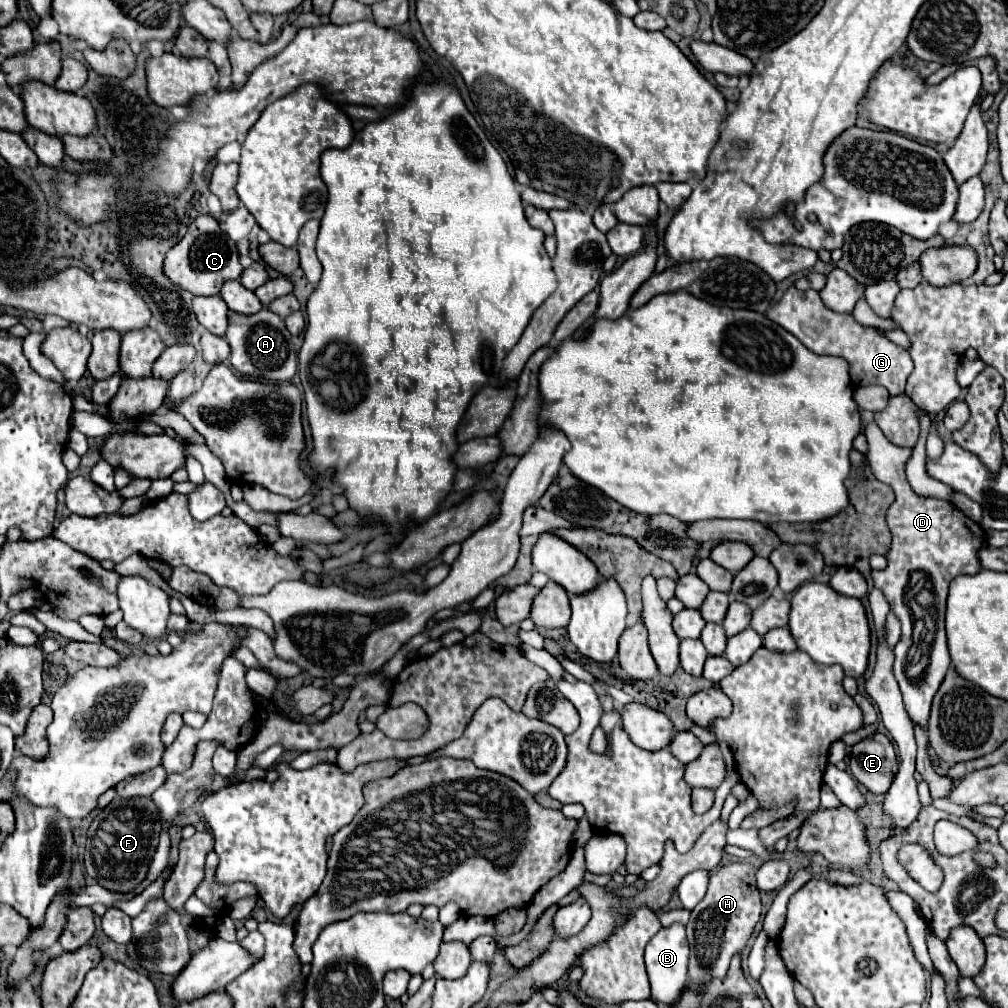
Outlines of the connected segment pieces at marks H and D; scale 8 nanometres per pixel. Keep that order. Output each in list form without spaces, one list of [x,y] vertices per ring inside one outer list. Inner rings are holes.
[[[740,862],[740,864],[730,864],[730,866],[724,866],[724,868],[718,868],[710,874],[710,886],[708,886],[708,892],[704,896],[704,900],[692,910],[692,916],[690,916],[690,922],[686,924],[686,932],[688,932],[688,942],[690,942],[690,948],[692,948],[692,954],[690,954],[690,966],[688,966],[688,974],[690,974],[690,982],[694,986],[698,984],[706,984],[710,982],[712,978],[724,978],[726,972],[728,972],[728,966],[730,966],[730,960],[736,952],[742,952],[754,926],[758,924],[760,920],[760,892],[756,888],[756,868],[752,864],[746,864],[746,862]]]
[[[874,422],[864,428],[864,436],[870,446],[866,458],[874,476],[892,486],[896,494],[894,504],[886,512],[886,522],[892,534],[892,544],[886,554],[888,566],[884,570],[872,570],[870,576],[874,586],[886,594],[892,610],[902,622],[902,636],[894,648],[894,676],[904,696],[904,708],[914,724],[928,730],[932,698],[950,666],[944,632],[948,584],[960,574],[980,572],[978,550],[984,544],[984,530],[952,502],[940,498],[920,498],[912,492],[904,474],[904,466],[912,450],[888,442]]]

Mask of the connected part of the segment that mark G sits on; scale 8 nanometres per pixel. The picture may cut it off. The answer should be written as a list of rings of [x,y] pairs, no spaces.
[[[790,286],[780,302],[776,302],[766,316],[780,324],[784,330],[792,332],[808,350],[816,354],[830,354],[840,356],[850,364],[850,380],[854,386],[868,386],[868,384],[880,384],[884,386],[890,396],[898,396],[904,392],[906,380],[910,372],[914,370],[910,354],[900,348],[898,344],[884,338],[876,328],[864,328],[858,326],[850,314],[836,314],[828,310],[820,294],[816,290],[798,290]]]

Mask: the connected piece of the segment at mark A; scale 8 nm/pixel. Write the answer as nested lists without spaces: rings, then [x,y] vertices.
[[[266,308],[250,316],[242,316],[230,310],[226,340],[232,348],[230,362],[240,374],[246,374],[264,382],[278,382],[278,384],[290,382],[292,376],[296,374],[298,356],[296,356],[296,346],[292,342],[292,336],[286,330],[284,320]]]

